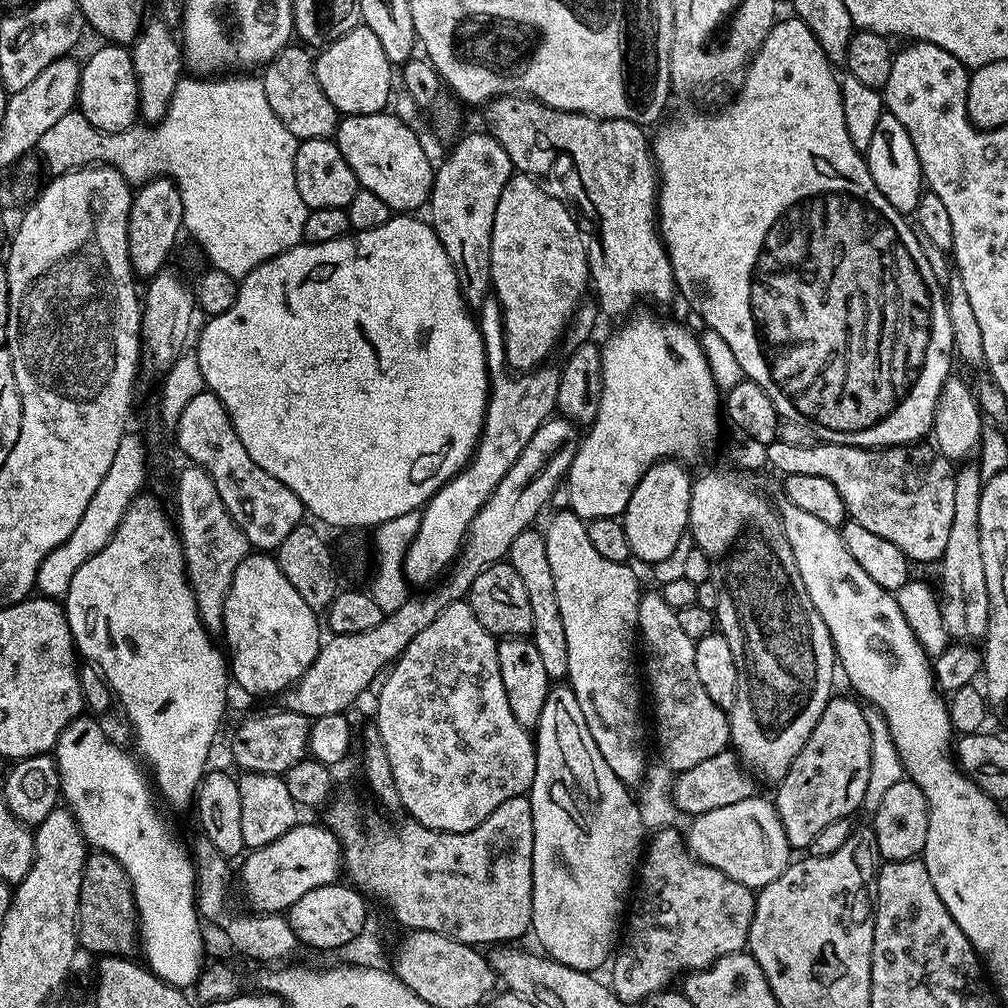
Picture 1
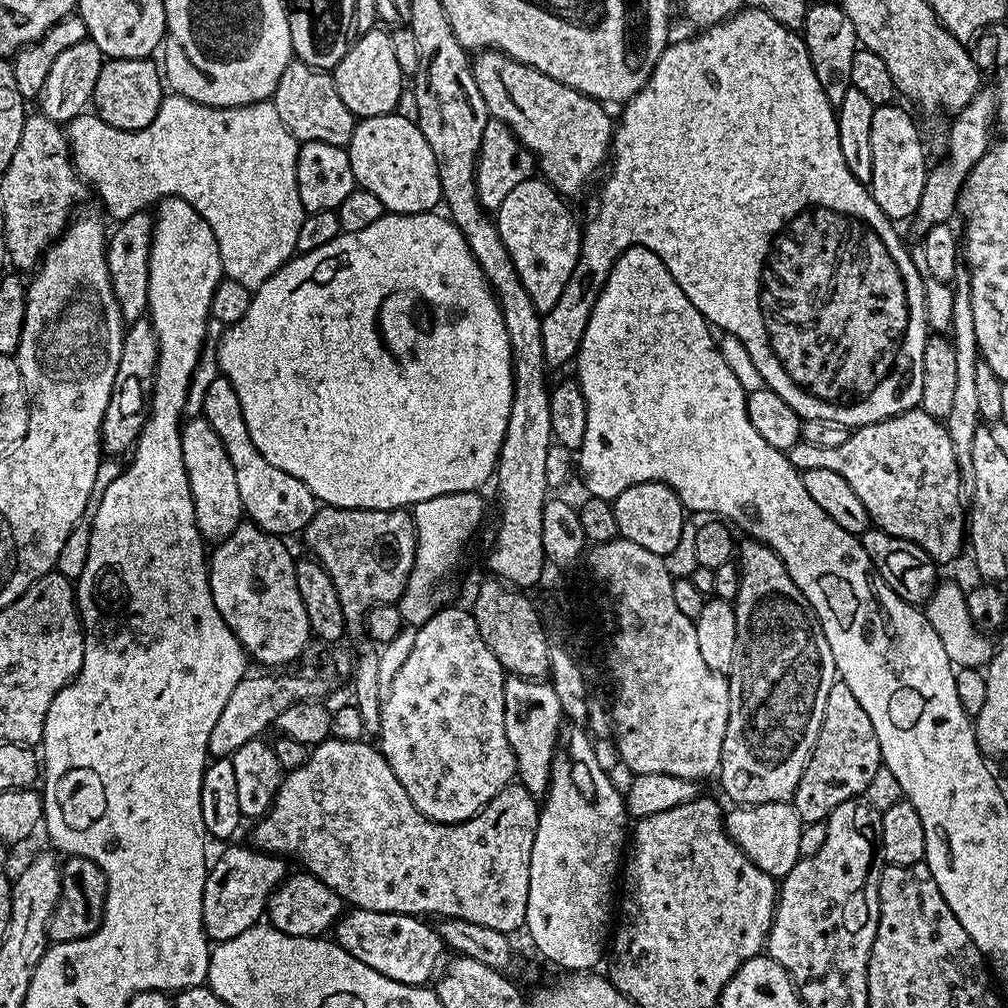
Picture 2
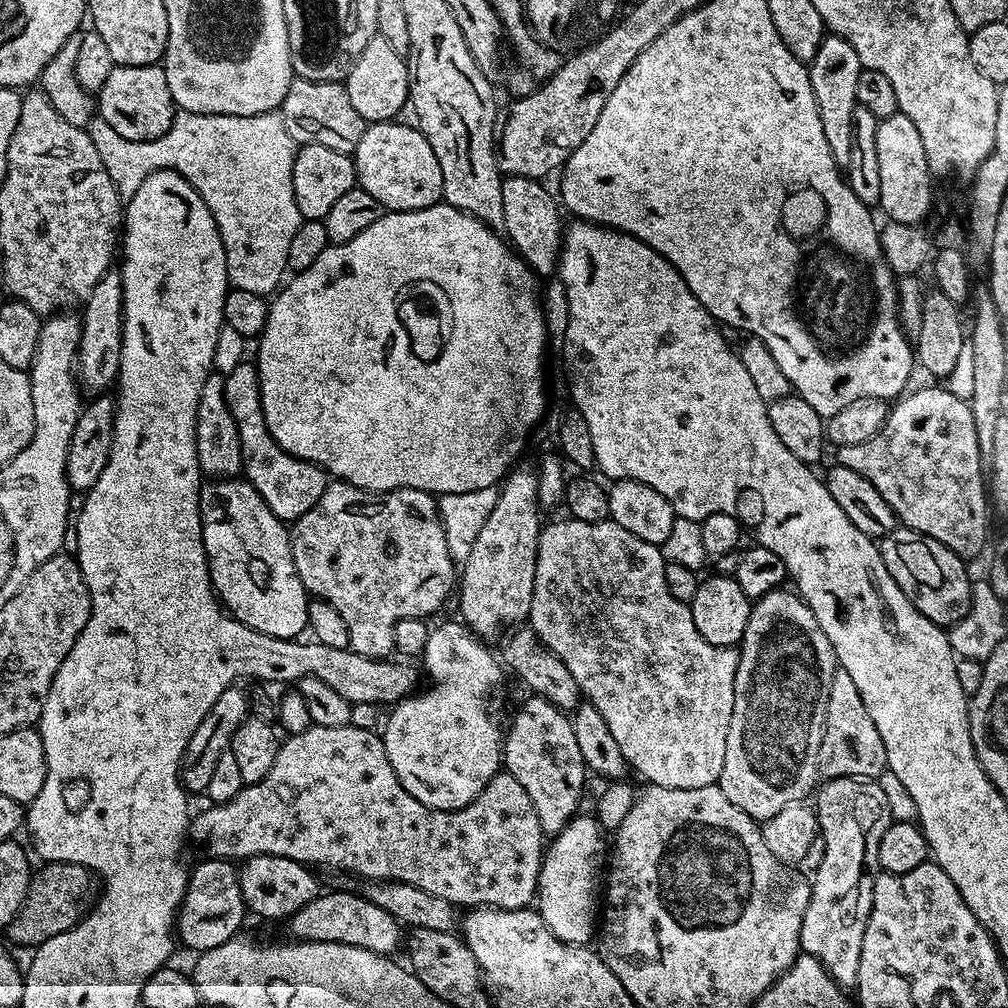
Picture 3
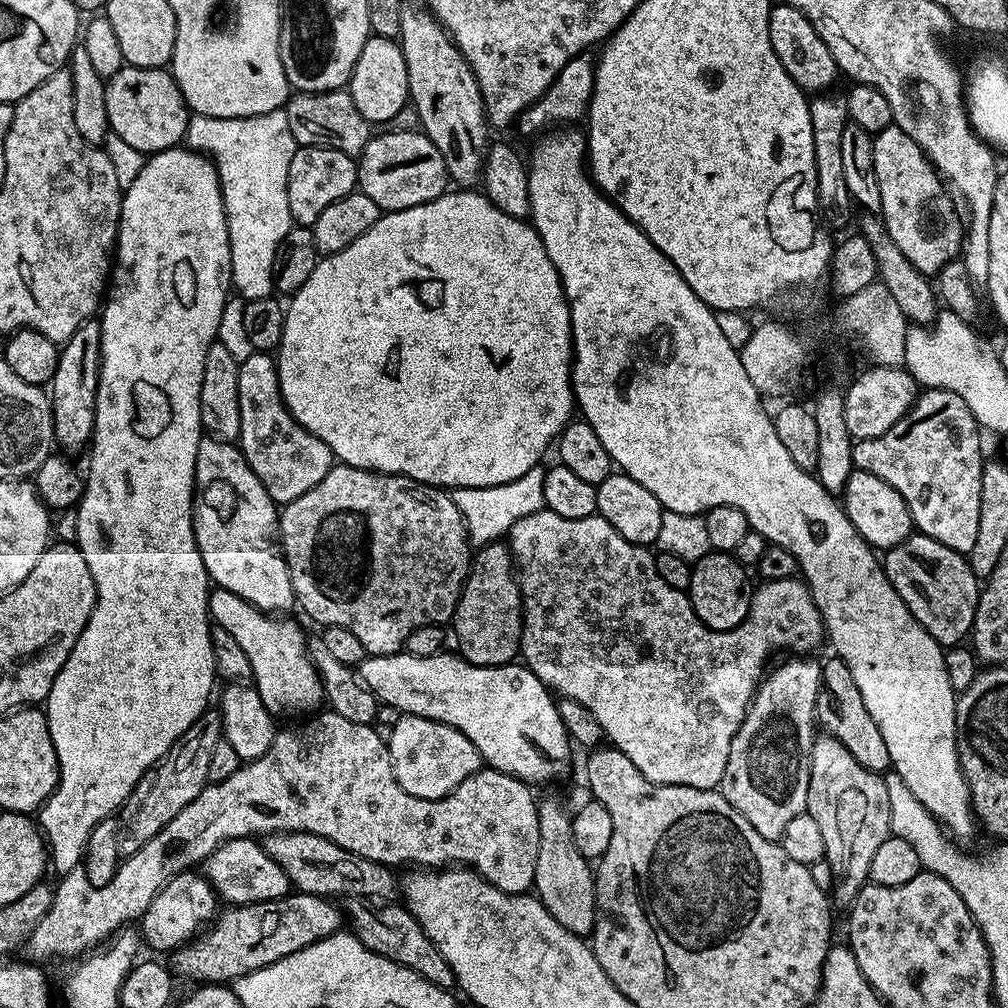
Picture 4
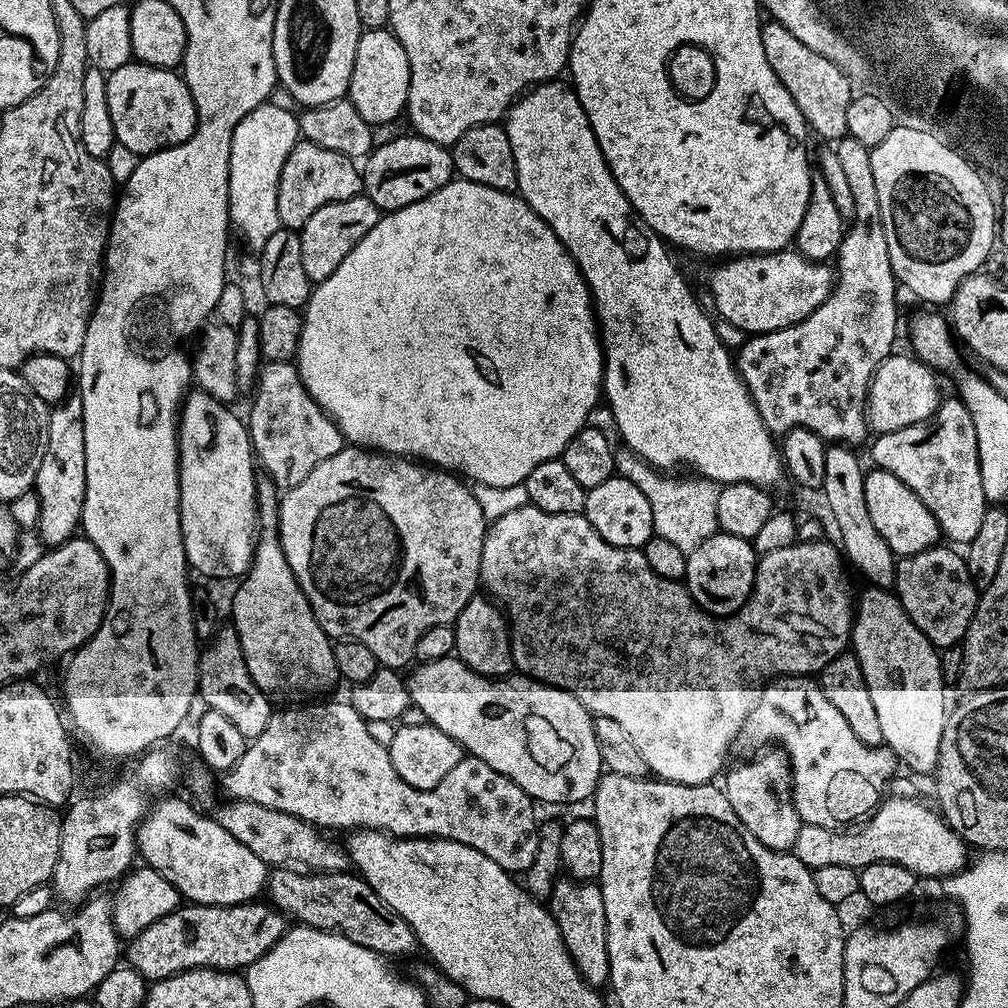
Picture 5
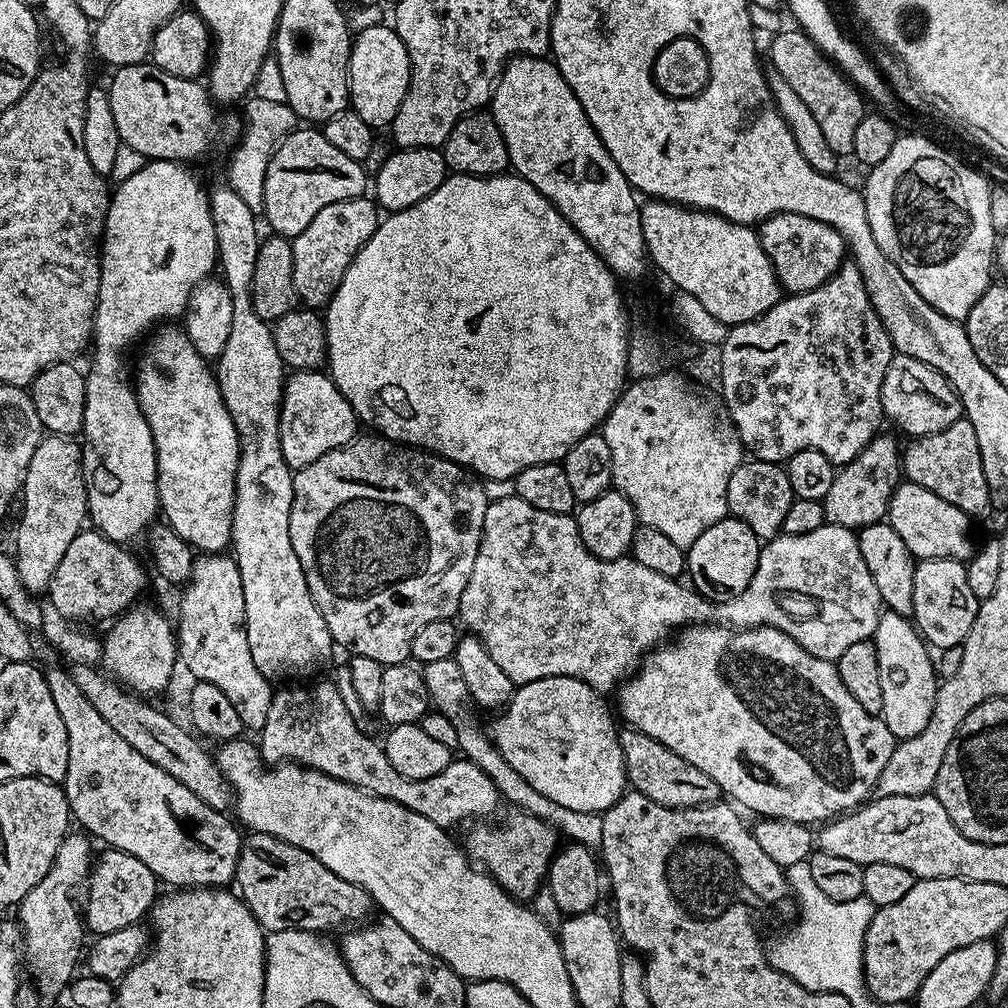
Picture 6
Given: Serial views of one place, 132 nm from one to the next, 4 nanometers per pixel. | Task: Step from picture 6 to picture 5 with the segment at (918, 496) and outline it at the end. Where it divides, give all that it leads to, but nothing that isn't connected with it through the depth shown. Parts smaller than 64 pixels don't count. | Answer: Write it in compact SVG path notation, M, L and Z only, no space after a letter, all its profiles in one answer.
M873 467L864 473L864 489L866 490L866 510L870 510L870 522L886 538L886 544L898 558L913 556L927 548L935 548L941 543L942 533L934 514L922 506L922 498L906 486L906 482L898 482L894 474Z

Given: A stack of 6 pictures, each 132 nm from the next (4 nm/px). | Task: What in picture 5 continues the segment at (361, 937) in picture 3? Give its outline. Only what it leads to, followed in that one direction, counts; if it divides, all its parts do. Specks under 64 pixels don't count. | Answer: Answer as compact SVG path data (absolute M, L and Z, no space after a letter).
M245 902L242 904L194 904L185 903L183 906L175 908L170 914L166 914L166 918L158 918L158 922L153 922L151 926L146 926L146 930L142 930L142 934L138 934L126 944L126 964L127 967L133 968L138 974L142 974L145 980L155 982L157 980L165 980L171 976L177 976L180 972L189 972L195 968L218 968L221 970L244 970L248 965L253 964L258 958L262 958L262 954L266 954L273 948L278 941L284 937L286 931L286 917L283 912L279 912L277 908L273 908L271 903L263 902Z

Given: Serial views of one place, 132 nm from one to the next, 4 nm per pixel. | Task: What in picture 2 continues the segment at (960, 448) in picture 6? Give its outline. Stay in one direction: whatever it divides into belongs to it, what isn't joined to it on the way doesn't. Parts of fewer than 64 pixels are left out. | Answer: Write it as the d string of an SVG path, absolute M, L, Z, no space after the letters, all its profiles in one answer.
M921 407L912 408L897 416L867 424L849 431L842 446L810 446L803 442L796 444L786 453L789 462L801 473L806 470L834 470L842 474L850 490L858 494L862 506L866 506L869 521L879 531L914 542L930 554L937 565L948 564L966 544L966 504L960 501L960 467L954 454L954 442L947 427L941 421L926 414Z

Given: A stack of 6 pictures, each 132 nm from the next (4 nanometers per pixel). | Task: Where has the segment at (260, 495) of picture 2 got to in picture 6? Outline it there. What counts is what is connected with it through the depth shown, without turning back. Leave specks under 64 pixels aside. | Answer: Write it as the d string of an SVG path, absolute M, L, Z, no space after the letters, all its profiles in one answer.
M296 370L285 379L280 393L278 434L282 458L289 468L299 470L318 462L322 454L330 454L330 450L338 450L356 439L356 411L346 402L346 398L342 398L336 384L323 371Z

